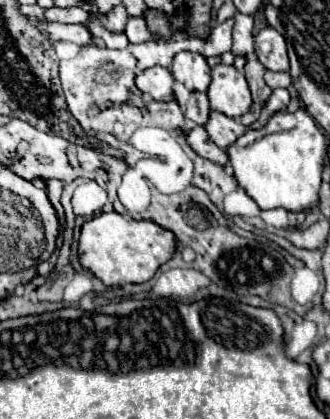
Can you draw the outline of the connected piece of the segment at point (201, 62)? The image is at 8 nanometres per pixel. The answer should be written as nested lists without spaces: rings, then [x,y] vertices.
[[[192,51],[178,53],[174,57],[170,71],[172,71],[174,79],[184,83],[186,89],[190,89],[190,91],[206,93],[206,89],[210,85],[210,67],[200,53],[192,53]]]

